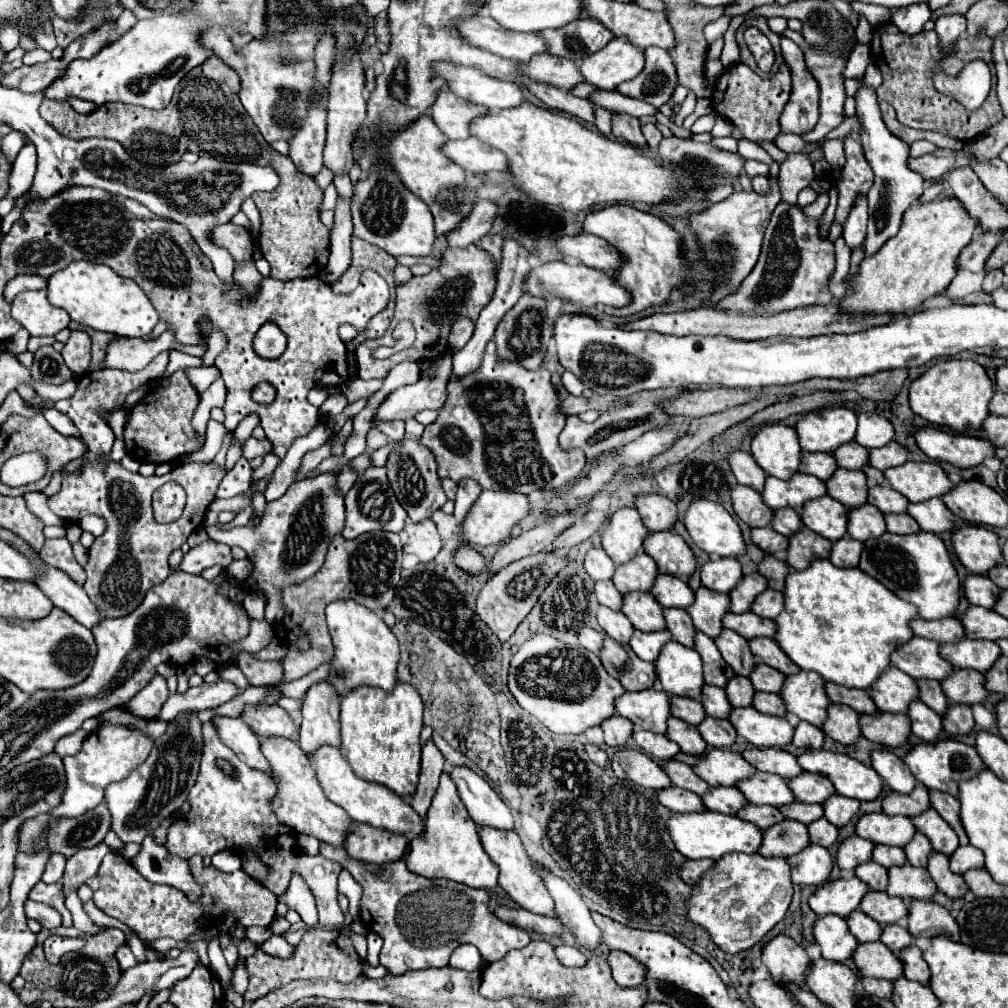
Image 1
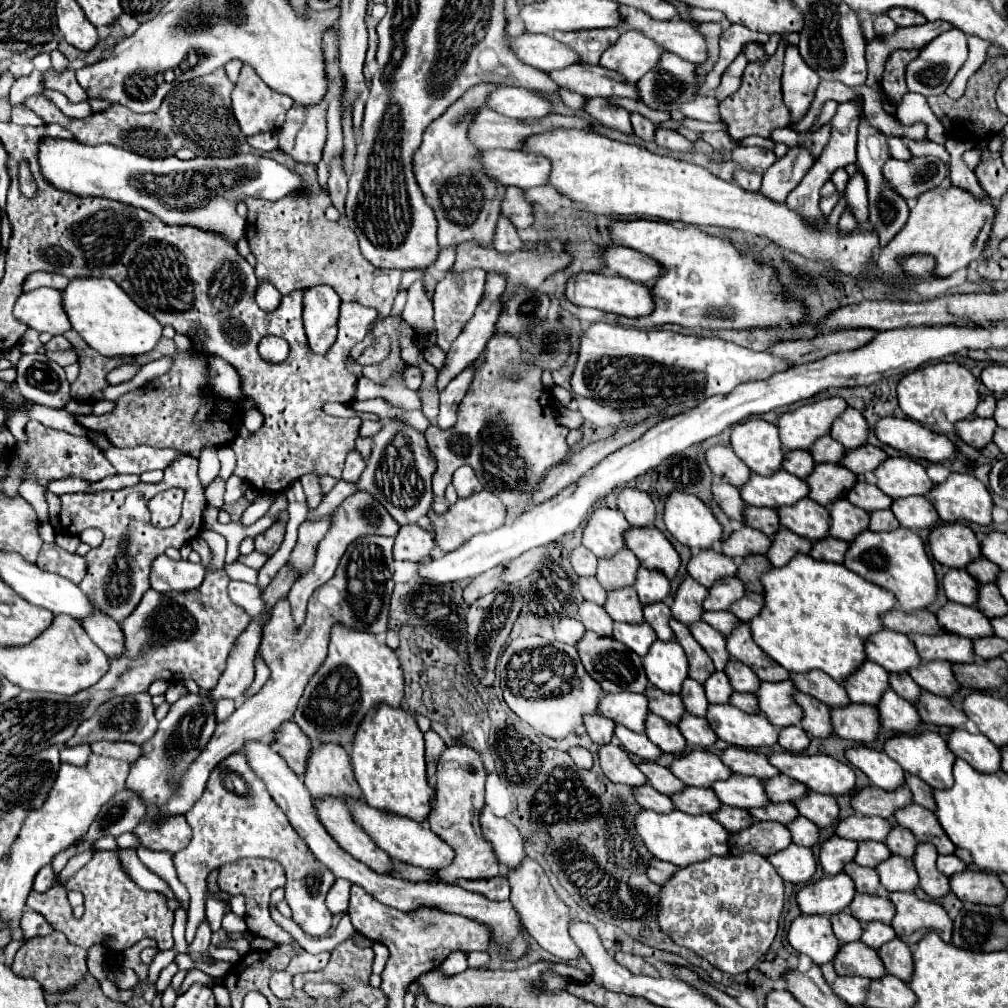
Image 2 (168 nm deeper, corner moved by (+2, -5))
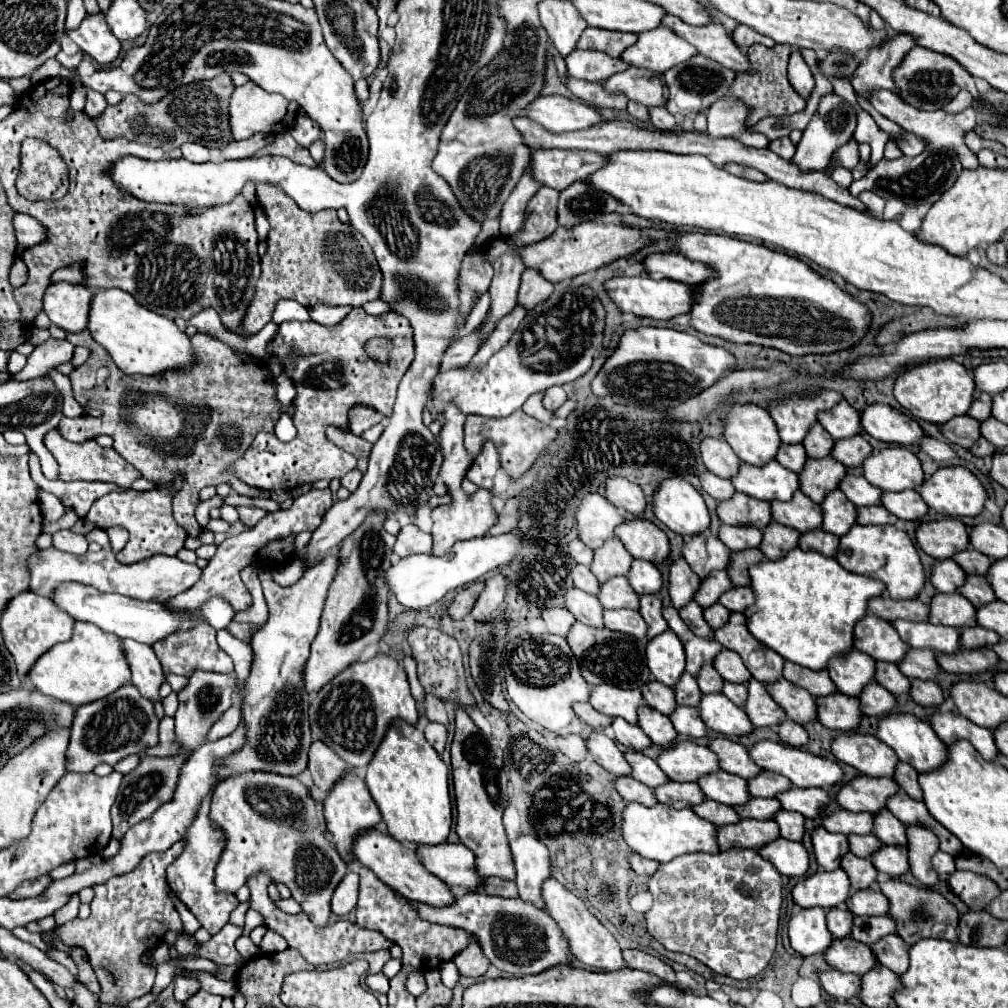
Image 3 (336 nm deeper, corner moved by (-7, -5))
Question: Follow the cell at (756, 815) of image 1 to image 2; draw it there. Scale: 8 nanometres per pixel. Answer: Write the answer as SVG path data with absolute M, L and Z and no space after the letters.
M722 805L720 813L712 813L712 819L720 821L720 825L724 825L726 831L730 831L730 833L746 829L754 823L754 819L748 815L746 809L736 809L736 807L728 807L728 805Z

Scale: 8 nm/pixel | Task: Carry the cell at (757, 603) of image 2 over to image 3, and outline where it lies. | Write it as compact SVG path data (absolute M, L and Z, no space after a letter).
M733 587L733 591L727 591L725 595L721 595L719 603L723 603L729 611L743 613L747 607L755 603L755 597L749 587Z

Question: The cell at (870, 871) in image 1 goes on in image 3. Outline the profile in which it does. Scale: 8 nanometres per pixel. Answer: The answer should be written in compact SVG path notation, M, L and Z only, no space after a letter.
M845 855L845 859L841 859L841 869L847 871L851 887L855 891L869 889L871 883L877 881L877 869L869 859L857 859L855 855Z

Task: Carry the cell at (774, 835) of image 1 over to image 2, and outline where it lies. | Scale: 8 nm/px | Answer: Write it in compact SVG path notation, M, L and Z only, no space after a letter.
M758 821L744 831L730 833L730 855L740 855L742 851L756 851L760 855L772 855L772 851L786 849L792 843L786 825L776 821Z

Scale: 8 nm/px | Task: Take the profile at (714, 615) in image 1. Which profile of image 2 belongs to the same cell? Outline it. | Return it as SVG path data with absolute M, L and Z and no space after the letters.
M686 575L680 583L680 587L674 593L672 599L672 617L678 619L684 625L690 625L694 621L698 621L704 613L702 609L702 601L708 595L708 589L700 583L696 583L690 575Z

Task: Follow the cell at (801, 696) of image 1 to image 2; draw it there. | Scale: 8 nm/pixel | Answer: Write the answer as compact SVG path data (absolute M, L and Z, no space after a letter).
M780 681L780 683L760 683L756 691L758 699L758 709L760 713L766 715L766 719L774 727L788 727L788 725L800 725L802 711L800 707L792 701L794 685L790 681Z

